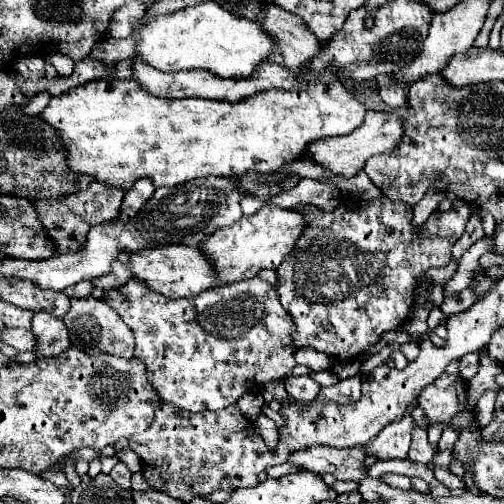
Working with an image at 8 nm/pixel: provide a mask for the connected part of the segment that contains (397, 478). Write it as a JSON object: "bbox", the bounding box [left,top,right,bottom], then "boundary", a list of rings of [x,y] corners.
{"bbox":[380,473,414,490],"boundary":[[[385,473],[380,477],[381,481],[388,484],[393,488],[399,488],[403,490],[414,490],[412,487],[411,478],[399,475],[395,473]]]}

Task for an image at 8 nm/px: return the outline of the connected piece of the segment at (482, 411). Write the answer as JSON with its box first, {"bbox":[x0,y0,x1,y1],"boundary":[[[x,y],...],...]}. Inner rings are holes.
{"bbox":[475,392,495,426],"boundary":[[[485,392],[475,408],[475,424],[477,426],[487,426],[491,422],[491,414],[493,414],[493,404],[495,404],[495,392]]]}

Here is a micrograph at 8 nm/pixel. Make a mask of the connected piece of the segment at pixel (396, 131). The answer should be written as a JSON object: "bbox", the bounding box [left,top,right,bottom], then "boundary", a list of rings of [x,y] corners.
{"bbox":[303,112,401,178],"boundary":[[[367,112],[365,122],[353,130],[351,134],[345,136],[335,136],[335,138],[321,138],[317,142],[311,142],[305,148],[303,158],[313,160],[315,164],[321,164],[325,170],[339,174],[343,178],[353,178],[363,166],[365,160],[371,158],[373,154],[387,154],[397,146],[401,138],[401,116],[397,112]]]}

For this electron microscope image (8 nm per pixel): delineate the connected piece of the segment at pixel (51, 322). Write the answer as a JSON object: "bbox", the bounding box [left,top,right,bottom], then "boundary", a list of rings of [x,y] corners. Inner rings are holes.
{"bbox":[31,314,71,358],"boundary":[[[35,314],[31,320],[31,334],[37,338],[33,352],[37,352],[39,358],[59,356],[71,346],[63,320],[53,318],[51,314]]]}

